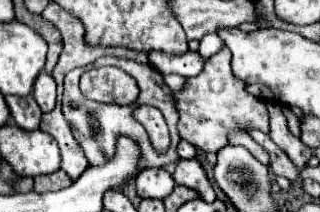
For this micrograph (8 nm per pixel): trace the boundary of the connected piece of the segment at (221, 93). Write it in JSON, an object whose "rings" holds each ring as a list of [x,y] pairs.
{"rings":[[[222,48],[218,54],[210,56],[204,64],[204,70],[194,76],[188,78],[186,86],[182,92],[174,94],[178,112],[180,112],[180,122],[178,122],[178,132],[180,138],[188,140],[190,144],[194,144],[196,148],[208,150],[208,152],[218,152],[222,146],[228,144],[226,134],[230,128],[242,128],[242,126],[252,126],[258,128],[262,132],[268,132],[268,110],[266,104],[256,98],[250,96],[244,90],[244,82],[240,82],[238,78],[234,78],[232,70],[230,70],[230,50]]]}

